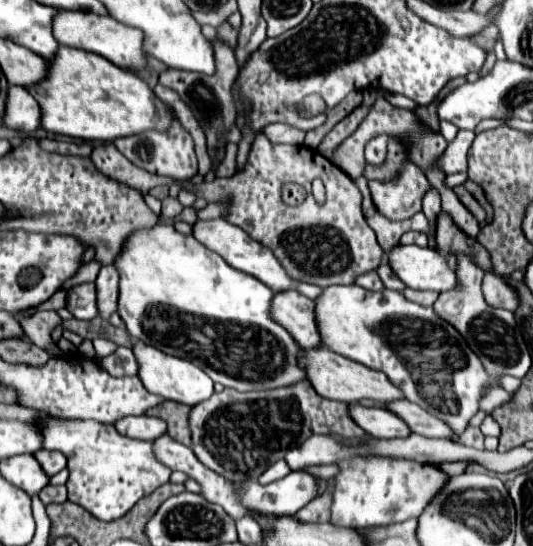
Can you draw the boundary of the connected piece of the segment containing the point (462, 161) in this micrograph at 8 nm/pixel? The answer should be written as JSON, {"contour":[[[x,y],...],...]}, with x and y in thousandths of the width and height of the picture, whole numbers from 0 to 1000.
{"contour":[[[861,240],[857,251],[839,262],[839,273],[820,288],[824,310],[842,317],[872,317],[876,313],[876,277],[891,255],[891,240]]]}

